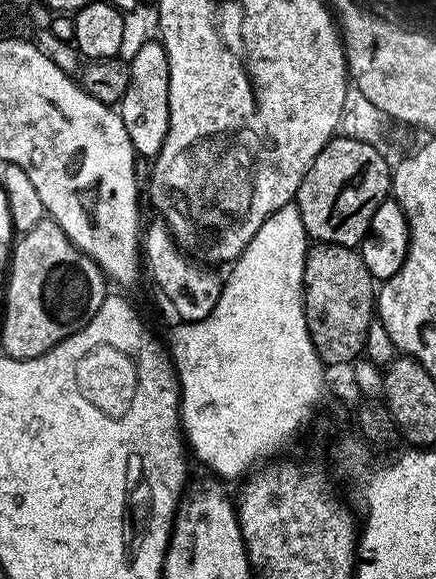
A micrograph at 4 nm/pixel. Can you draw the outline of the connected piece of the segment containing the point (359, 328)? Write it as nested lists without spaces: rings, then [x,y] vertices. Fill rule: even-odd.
[[[316,243],[308,249],[303,271],[303,313],[310,340],[326,367],[350,365],[364,353],[376,304],[374,276],[355,248]]]

